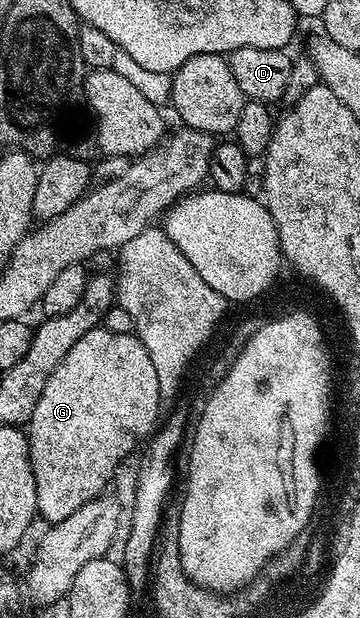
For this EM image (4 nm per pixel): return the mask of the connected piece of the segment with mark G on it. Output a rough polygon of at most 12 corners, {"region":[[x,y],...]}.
{"region":[[82,334],[26,425],[49,525],[161,419],[135,334]]}

